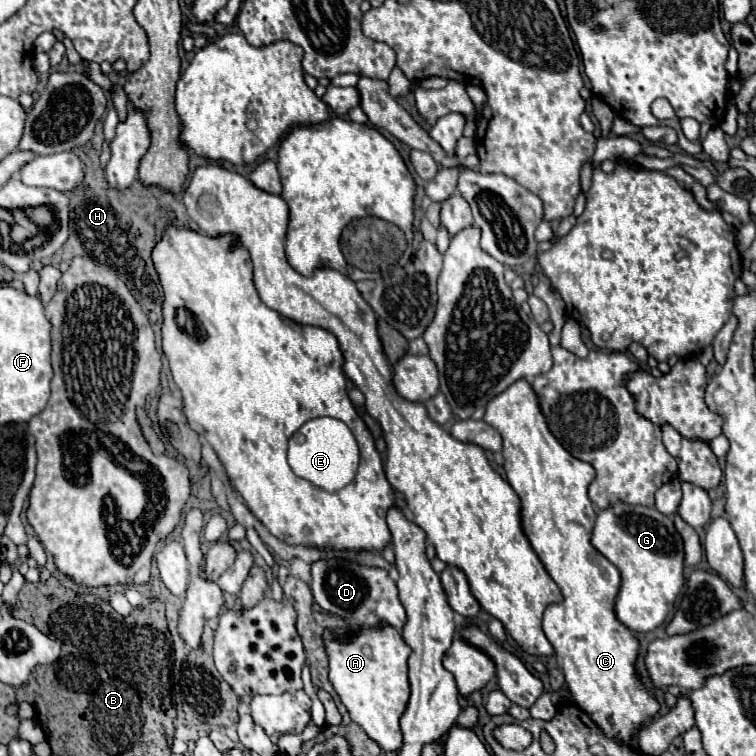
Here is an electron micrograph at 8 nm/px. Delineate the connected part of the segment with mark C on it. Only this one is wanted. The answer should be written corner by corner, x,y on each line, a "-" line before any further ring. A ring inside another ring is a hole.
526,380
514,382
486,406
484,420
496,428
504,440
504,472
508,484
522,500
522,528
558,584
564,600
550,604
544,612
544,634
554,646
554,656
564,672
566,684
576,704
604,730
636,748
634,732
656,712
656,698
642,686
634,662
638,640
618,622
614,600
620,590
618,568
602,556
590,542
596,510
588,498
588,484
596,472
588,462
570,456
550,434
532,386

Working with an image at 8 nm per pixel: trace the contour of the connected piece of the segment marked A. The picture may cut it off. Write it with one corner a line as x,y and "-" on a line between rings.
392,626
360,628
348,640
334,640
332,634
326,632
324,640
330,660
330,682
346,706
352,722
356,722
382,750
398,752
402,748
400,718
410,696
408,644

